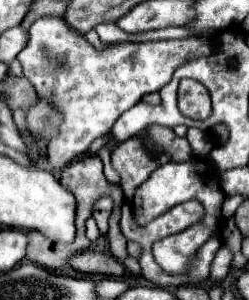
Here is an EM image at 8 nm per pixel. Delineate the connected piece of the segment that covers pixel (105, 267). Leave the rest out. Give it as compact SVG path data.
M86 250L82 254L76 254L70 260L70 264L78 272L86 272L86 274L104 274L104 276L118 276L118 278L124 276L124 264L118 262L114 256L102 252Z

